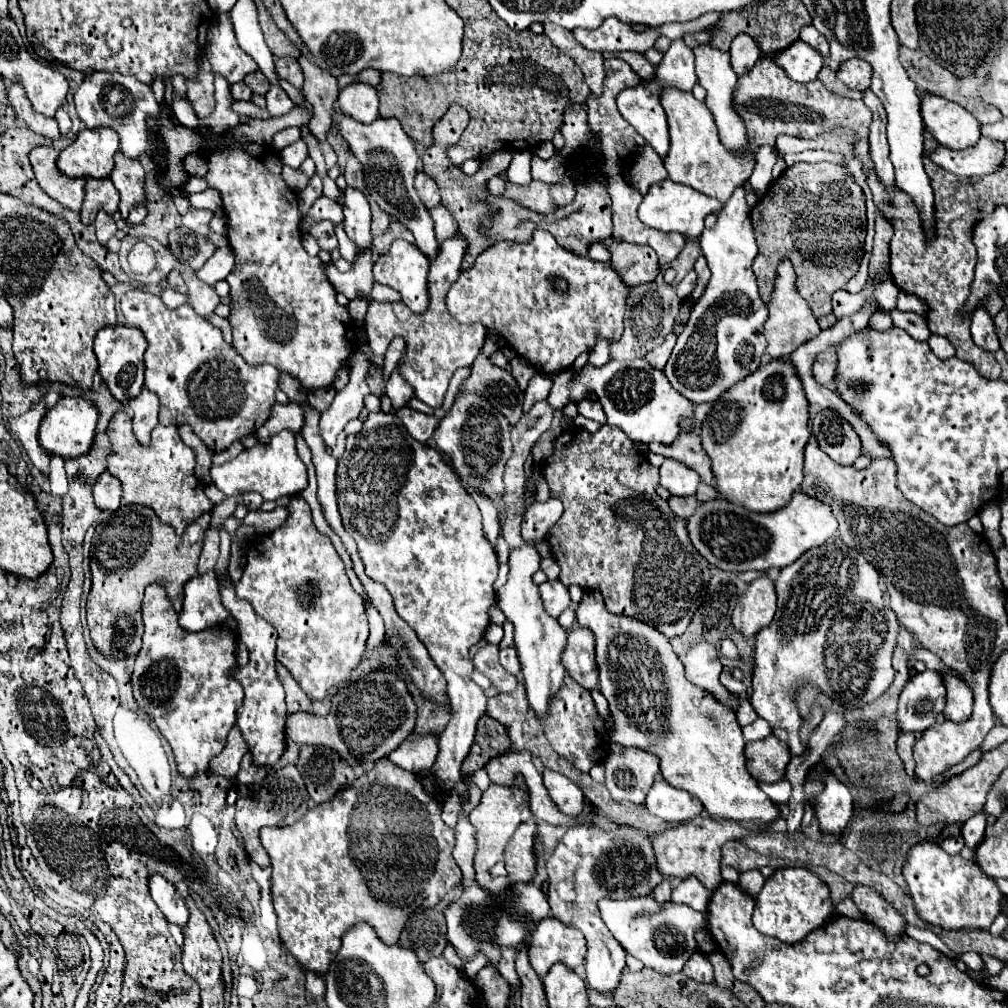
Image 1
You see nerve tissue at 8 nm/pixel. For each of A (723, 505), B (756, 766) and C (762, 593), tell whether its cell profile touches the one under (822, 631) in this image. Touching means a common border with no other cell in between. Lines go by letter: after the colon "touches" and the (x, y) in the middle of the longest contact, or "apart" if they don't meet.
A: touches (807, 551)
B: touches (788, 749)
C: touches (774, 614)

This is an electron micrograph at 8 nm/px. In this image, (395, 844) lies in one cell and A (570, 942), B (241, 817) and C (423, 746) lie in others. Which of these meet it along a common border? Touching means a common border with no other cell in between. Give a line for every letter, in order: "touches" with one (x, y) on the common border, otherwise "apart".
A: apart
B: touches (276, 826)
C: touches (402, 767)

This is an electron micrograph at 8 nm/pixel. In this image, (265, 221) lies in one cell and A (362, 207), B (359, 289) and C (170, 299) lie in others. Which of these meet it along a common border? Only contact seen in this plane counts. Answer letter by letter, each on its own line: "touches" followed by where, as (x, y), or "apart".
A: apart
B: touches (330, 280)
C: apart

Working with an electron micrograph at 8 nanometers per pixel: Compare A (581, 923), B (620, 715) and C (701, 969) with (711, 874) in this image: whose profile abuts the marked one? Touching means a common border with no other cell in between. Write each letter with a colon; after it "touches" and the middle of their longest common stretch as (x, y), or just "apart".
A: touches (656, 858)
B: touches (725, 819)
C: apart

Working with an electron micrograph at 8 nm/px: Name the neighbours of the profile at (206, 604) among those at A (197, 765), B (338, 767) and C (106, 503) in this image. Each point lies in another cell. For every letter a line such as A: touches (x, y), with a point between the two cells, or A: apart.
A: touches (194, 631)
B: apart
C: apart

